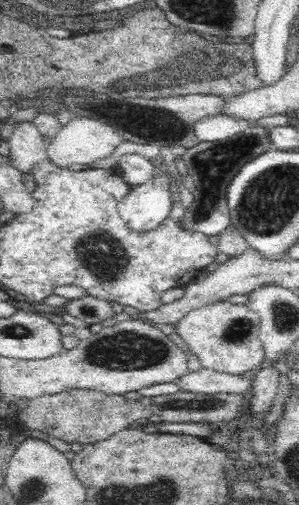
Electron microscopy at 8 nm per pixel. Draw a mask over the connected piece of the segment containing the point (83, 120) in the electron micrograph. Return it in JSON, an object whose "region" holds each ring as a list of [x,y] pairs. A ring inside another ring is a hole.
{"region":[[[73,116],[49,140],[46,147],[46,159],[60,169],[85,168],[96,160],[109,157],[122,141],[123,139],[111,125],[103,124],[92,117]]]}

